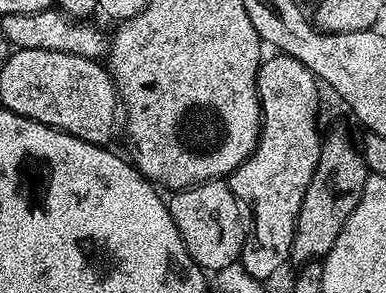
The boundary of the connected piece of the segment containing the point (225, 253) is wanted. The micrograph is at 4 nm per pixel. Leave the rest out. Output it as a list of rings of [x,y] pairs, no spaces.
[[[212,179],[208,183],[188,187],[185,191],[173,191],[166,202],[190,257],[194,257],[196,264],[205,272],[221,271],[226,269],[226,265],[239,260],[240,251],[244,248],[246,219],[242,214],[242,204],[234,197],[224,179]]]

